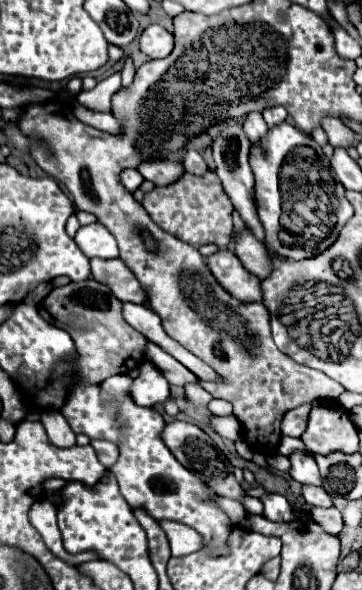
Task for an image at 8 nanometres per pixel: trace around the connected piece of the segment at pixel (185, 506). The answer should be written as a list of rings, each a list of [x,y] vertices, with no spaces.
[[[116,374],[100,386],[72,384],[62,414],[68,420],[70,428],[76,434],[86,434],[88,438],[104,438],[120,448],[120,458],[110,468],[118,480],[120,494],[132,510],[146,510],[156,522],[174,520],[194,528],[202,536],[204,548],[210,548],[210,554],[224,556],[228,554],[228,536],[234,528],[232,520],[214,504],[216,494],[190,470],[186,470],[172,452],[164,446],[160,434],[164,430],[164,420],[154,408],[142,408],[128,398],[128,388],[132,378]]]

